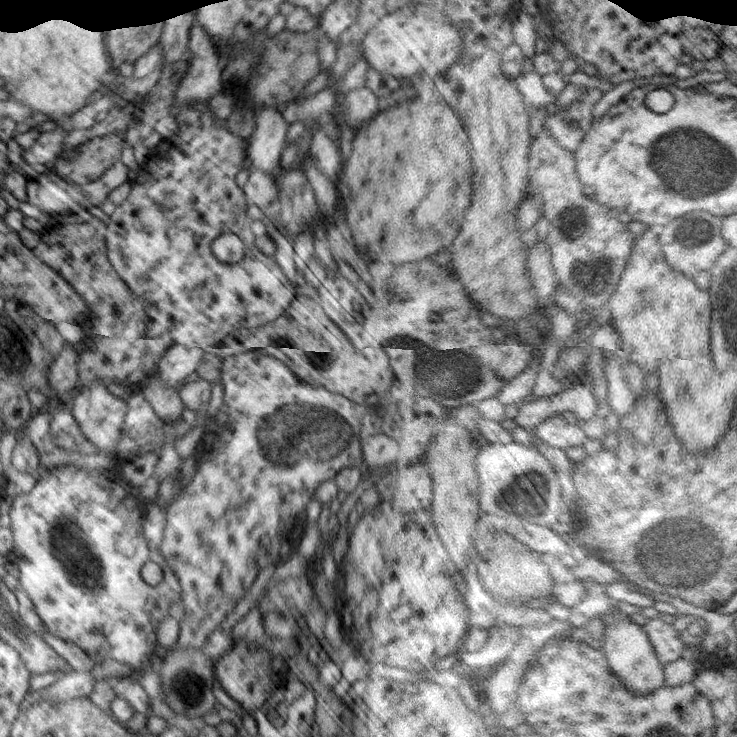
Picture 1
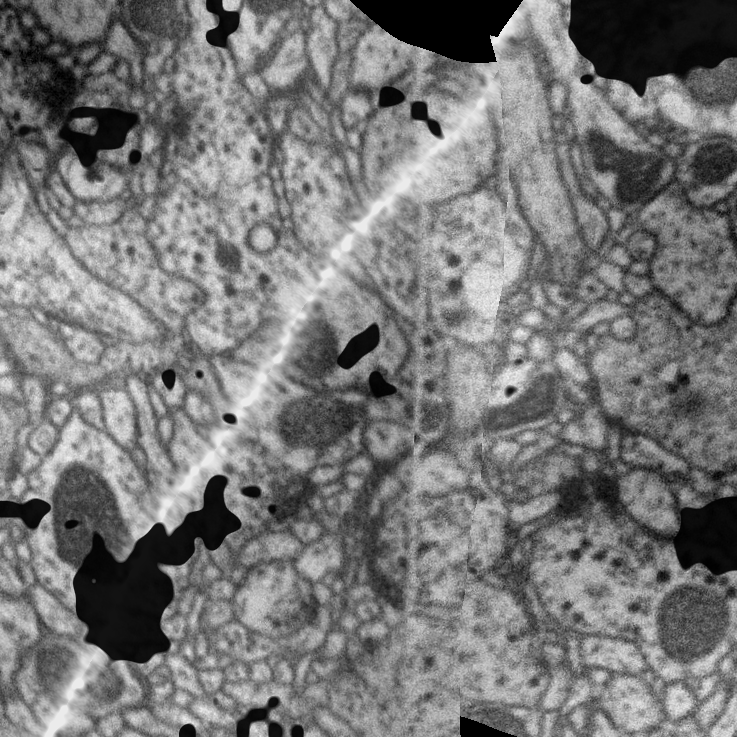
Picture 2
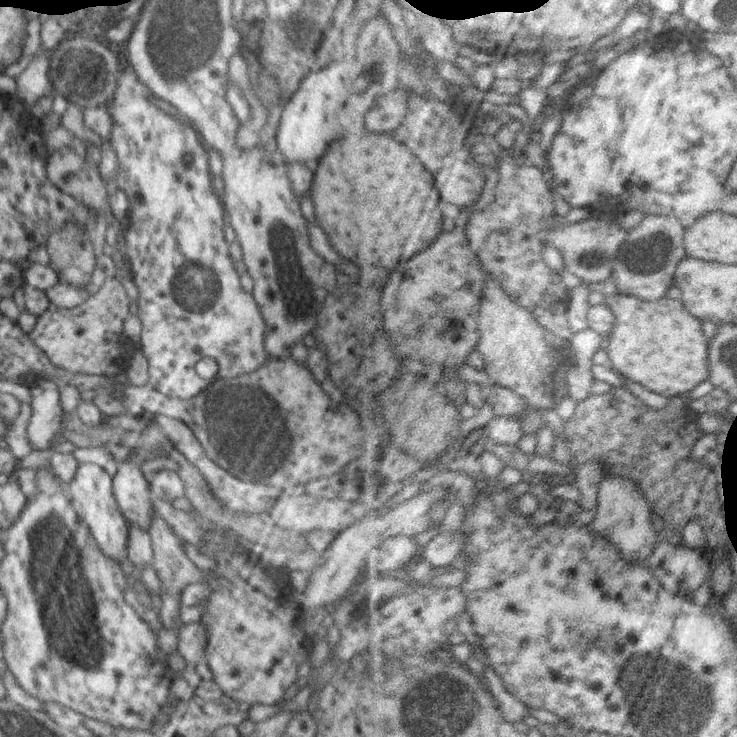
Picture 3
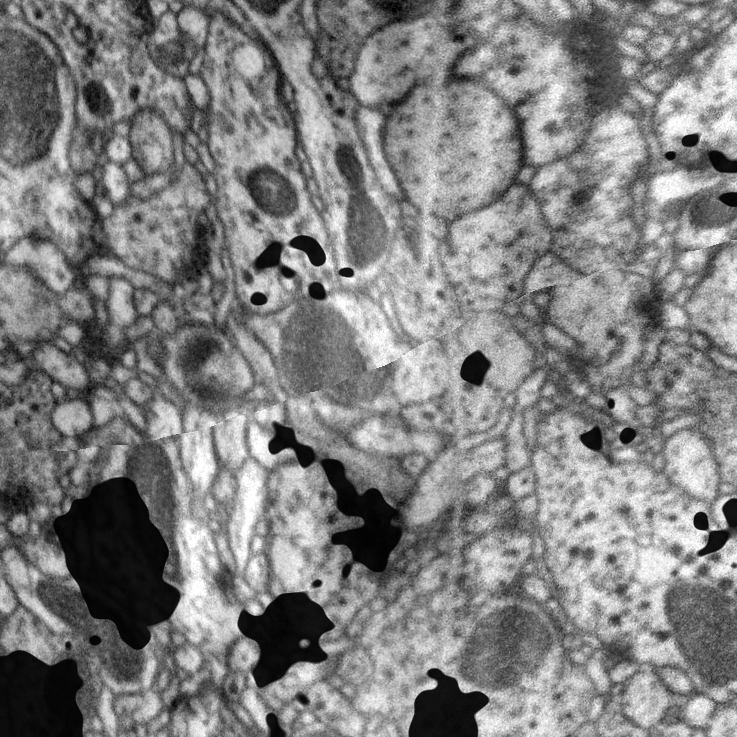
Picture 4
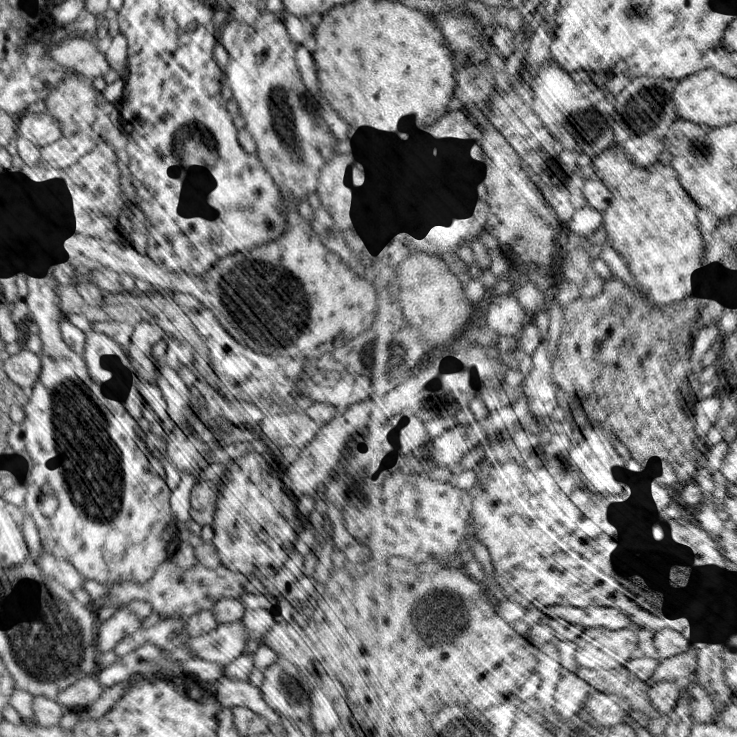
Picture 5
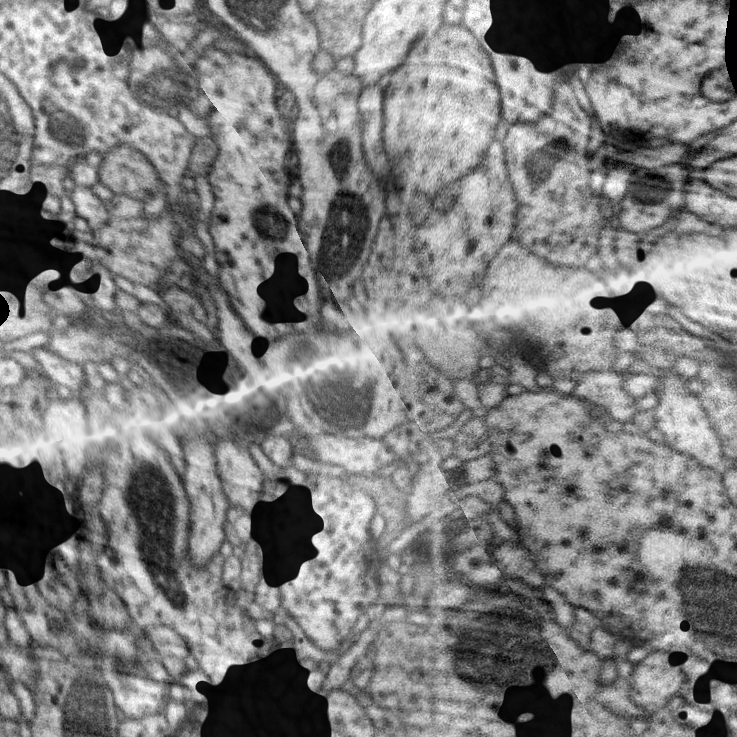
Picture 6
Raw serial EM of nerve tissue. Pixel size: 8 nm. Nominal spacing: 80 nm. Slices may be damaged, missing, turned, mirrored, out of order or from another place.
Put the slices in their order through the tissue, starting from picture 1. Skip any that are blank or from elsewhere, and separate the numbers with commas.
1, 2, 5, 3, 4, 6

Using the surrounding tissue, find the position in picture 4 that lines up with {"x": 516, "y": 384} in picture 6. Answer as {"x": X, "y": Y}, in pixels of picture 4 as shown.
{"x": 557, "y": 397}

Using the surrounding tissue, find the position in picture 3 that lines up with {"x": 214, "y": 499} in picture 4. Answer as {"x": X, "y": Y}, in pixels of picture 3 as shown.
{"x": 136, "y": 579}

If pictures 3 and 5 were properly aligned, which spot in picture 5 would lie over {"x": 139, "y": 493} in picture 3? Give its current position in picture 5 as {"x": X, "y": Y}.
{"x": 158, "y": 367}

